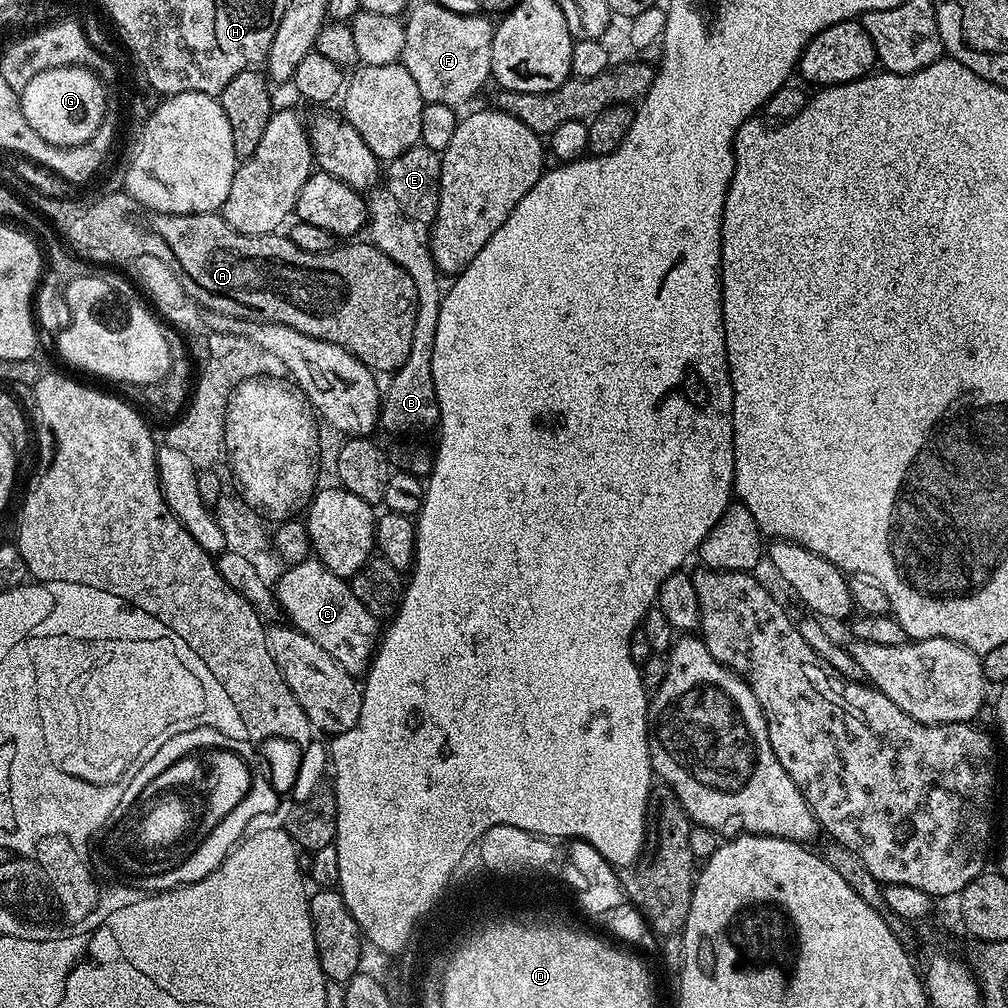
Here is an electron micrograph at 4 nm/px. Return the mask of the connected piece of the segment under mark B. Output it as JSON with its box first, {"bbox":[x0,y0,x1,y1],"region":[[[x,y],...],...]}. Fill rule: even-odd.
{"bbox":[368,212,444,434],"region":[[[392,212],[375,213],[371,217],[368,238],[376,248],[410,274],[418,293],[418,313],[414,322],[410,355],[403,366],[389,377],[390,384],[388,388],[385,387],[381,401],[380,426],[382,430],[384,428],[392,434],[418,434],[430,429],[433,431],[440,423],[440,403],[434,390],[432,360],[438,313],[444,292],[442,284],[440,288],[440,271],[433,261],[431,245],[425,235],[423,238],[421,227],[407,216]]]}

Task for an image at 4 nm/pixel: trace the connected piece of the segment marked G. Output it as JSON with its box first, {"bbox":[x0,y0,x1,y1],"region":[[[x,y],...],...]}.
{"bbox":[20,68,108,148],"region":[[[47,68],[42,74],[34,74],[21,90],[20,105],[30,130],[35,130],[38,138],[54,146],[73,148],[86,143],[99,130],[105,120],[108,97],[101,77],[87,68]]]}

